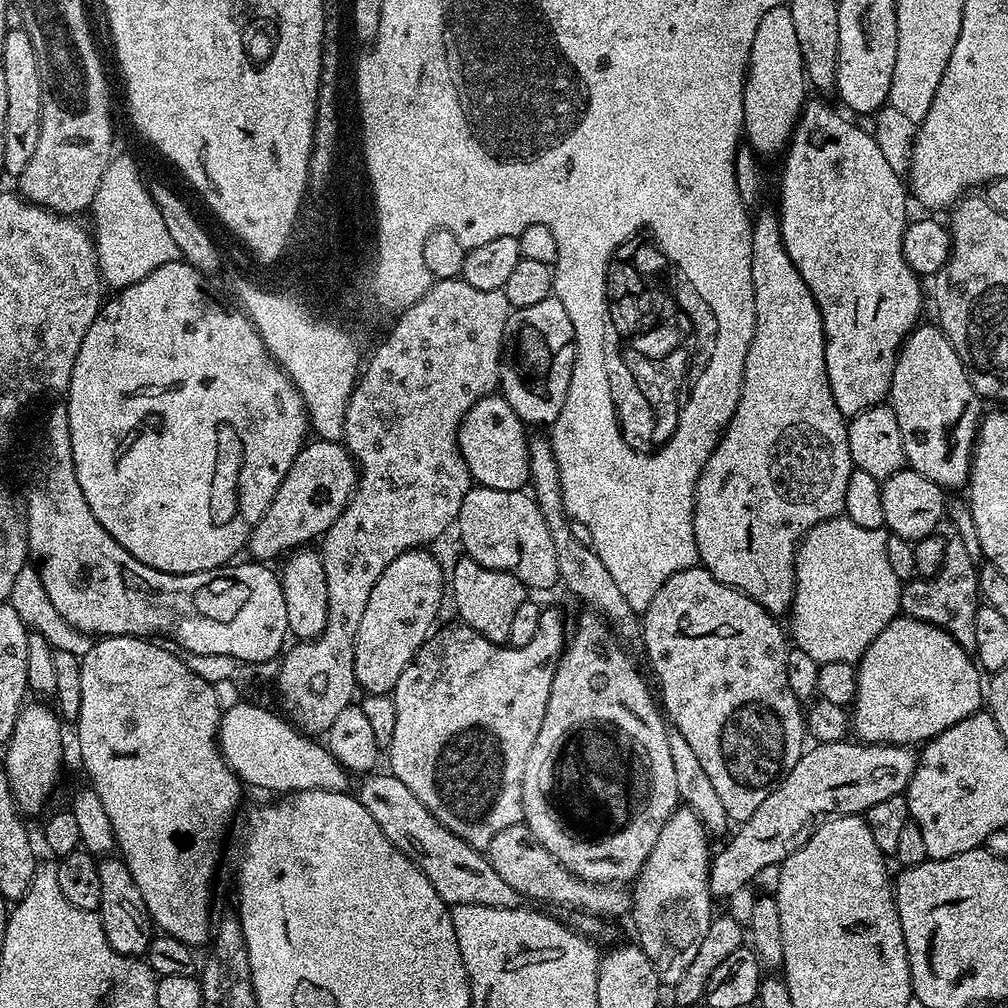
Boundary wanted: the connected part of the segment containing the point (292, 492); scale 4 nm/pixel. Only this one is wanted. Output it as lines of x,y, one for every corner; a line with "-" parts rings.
319,438
309,439
294,458
290,470
286,470
286,478
282,478
266,514
262,514
262,518
254,526
246,545
247,555
252,555
249,557
256,562
272,562
275,556
281,555
280,557
283,557
301,546
311,545
308,543
315,536
316,539
323,537
324,533
330,530
330,526
334,526
334,522
348,505
348,500
352,497
352,491
356,488
357,479
356,461
353,460
343,443

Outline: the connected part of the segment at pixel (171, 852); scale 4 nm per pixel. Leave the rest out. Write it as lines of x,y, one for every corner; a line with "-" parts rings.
106,636
97,639
85,656
80,657
82,670
82,710
74,722
76,740
80,743
80,760
84,763
84,772
92,779
91,791
98,794
102,806
106,809
106,818
114,830
116,848
125,866
130,870
138,890
142,890
142,902
146,902
148,917
163,935
173,936
189,946
207,945
214,928
212,920
212,875
216,872
216,863
220,860
220,839
228,832
228,823
236,816
240,808
240,788
242,781
232,772
224,757
220,755
220,746
216,738
216,729
220,727
222,703
216,697
217,689
210,681
204,681
190,668
187,659
175,656
171,647
142,636

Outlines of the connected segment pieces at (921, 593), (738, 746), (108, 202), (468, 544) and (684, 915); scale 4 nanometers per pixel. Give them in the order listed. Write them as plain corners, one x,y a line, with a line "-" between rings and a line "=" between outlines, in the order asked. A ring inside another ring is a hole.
957,538
946,543
946,554
938,574
927,578
913,578
900,589
900,611
903,615
930,622
946,630
970,654
975,653
974,614
978,607
980,587
978,586
978,566
970,560
969,551
=
702,566
687,568
666,578
666,582
662,582
662,590
654,594
654,602
650,602
650,606
642,614
642,648
643,651
648,651
648,664
652,667
653,674
656,675
657,686
660,687
659,703
671,727
680,732
682,738
686,738
687,744
694,749
698,762
702,762
702,770
706,770
706,775
709,776
710,783
714,785
714,790
718,790
718,798
722,798
722,806
726,806
726,814
732,822
748,820
750,814
754,814
754,810
762,806
762,801
770,795
770,790
774,790
783,782
786,774
794,770
794,766
806,751
806,743
804,744
806,725
802,704
796,699
794,690
790,690
790,682
786,679
786,658
789,645
786,643
785,629
782,624
782,629
780,629
780,624
776,620
779,619
773,613
766,611
757,600
750,598
745,592
730,587
729,584
718,582
718,578
711,576
=
113,155
112,161
106,166
106,174
102,174
102,182
98,182
98,194
94,194
94,202
90,209
91,216
100,279
107,287
109,284
112,290
125,288
134,282
142,282
142,278
158,270
158,266
166,266
166,262
181,259
178,246
174,246
174,238
170,238
170,230
166,230
166,222
162,222
162,214
150,195
149,185
147,183
144,185
135,162
128,156
=
473,486
468,489
466,498
462,498
462,510
456,524
460,528
460,540
464,543
463,551
474,562
514,574
514,578
521,580
529,590
557,587
560,575
558,558
554,555
554,538
550,538
550,526
546,526
546,518
542,518
542,510
536,505
536,497
527,491
511,492
=
687,806
677,807
662,826
662,834
631,885
630,921
636,927
640,948
650,958
661,985
675,986
698,955
698,946
714,918
714,897
708,889
710,834

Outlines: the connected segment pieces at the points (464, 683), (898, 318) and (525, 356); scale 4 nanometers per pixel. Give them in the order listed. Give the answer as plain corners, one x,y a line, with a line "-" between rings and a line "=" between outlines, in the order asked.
545,607
538,618
538,631
534,633
534,639
526,642
526,646
514,648
492,644
482,634
478,634
469,624
455,622
449,628
437,627
425,640
424,645
416,651
414,658
402,670
402,678
398,678
396,688
390,694
394,702
394,711
398,713
398,723
394,725
394,738
386,749
386,760
391,775
398,778
414,793
414,798
422,802
424,806
444,826
458,838
462,838
470,846
484,850
498,834
498,830
506,830
506,826
514,826
521,823
524,818
524,803
522,802
522,778
526,774
526,758
530,758
530,749
534,747
534,738
538,738
538,730
542,730
542,718
546,718
546,702
550,702
550,686
554,682
556,667
560,661
560,655
566,647
566,628
564,632
564,616
556,608
=
805,103
804,109
800,111
800,117
796,123
796,129
788,139
788,146
783,153
784,165
780,168
780,233
782,242
786,246
786,254
790,254
790,262
798,266
798,274
802,274
802,282
810,290
814,302
820,311
822,326
824,327
824,357
826,358
826,374
830,382
830,390
834,394
834,402
838,402
838,410
846,418
856,416
862,410
874,407
881,403
888,396
888,391
892,385
892,375
896,365
896,355
900,353
900,345
903,344
905,336
917,327
921,319
920,307
926,304
926,292
920,289
921,277
917,276
914,270
906,262
902,254
902,238
904,229
910,223
908,208
904,203
910,200
910,192
902,179
901,173
894,171
890,167
890,162
886,162
882,150
878,150
878,142
875,135
860,128
859,123
847,120
847,115
839,116
828,104
=
559,295
547,296
535,306
515,309
509,315
504,327
504,349
500,355
499,391
506,398
506,402
510,402
514,414
518,414
518,418
523,420
525,425
550,426
556,421
558,414
562,414
562,402
566,402
566,390
570,390
575,361
574,322
570,322
570,314
566,314
566,306
562,306

